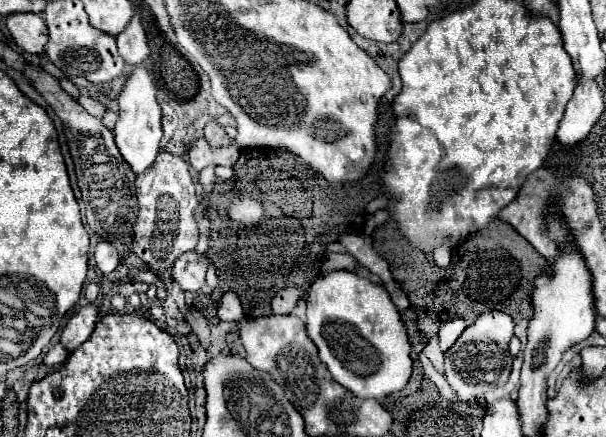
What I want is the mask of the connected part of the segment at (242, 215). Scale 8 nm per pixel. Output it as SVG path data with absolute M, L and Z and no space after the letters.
M247 198L235 200L235 202L231 204L231 210L229 210L229 216L231 216L235 222L243 224L243 226L257 224L257 222L261 220L261 214L263 214L261 204L259 204L257 200L247 200Z

